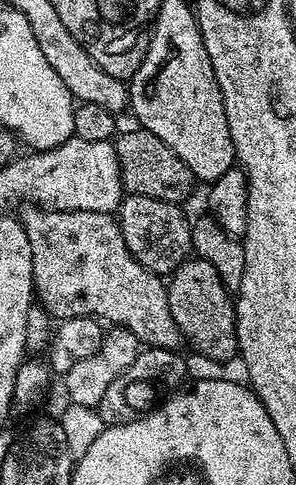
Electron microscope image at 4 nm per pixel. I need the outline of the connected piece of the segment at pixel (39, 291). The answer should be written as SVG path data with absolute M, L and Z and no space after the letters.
M38 205L25 210L22 225L32 249L34 294L53 319L95 316L134 332L141 343L149 342L152 348L177 349L182 333L170 310L165 279L147 270L128 251L119 221L111 213L51 210Z

